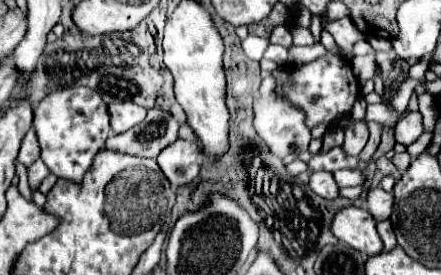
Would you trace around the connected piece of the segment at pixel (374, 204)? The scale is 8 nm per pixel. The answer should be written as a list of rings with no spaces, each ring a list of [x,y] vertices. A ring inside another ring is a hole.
[[[376,187],[376,189],[368,191],[368,203],[366,203],[366,207],[368,207],[368,211],[372,213],[372,217],[376,221],[390,219],[392,205],[394,205],[394,195],[386,193],[382,187]]]

